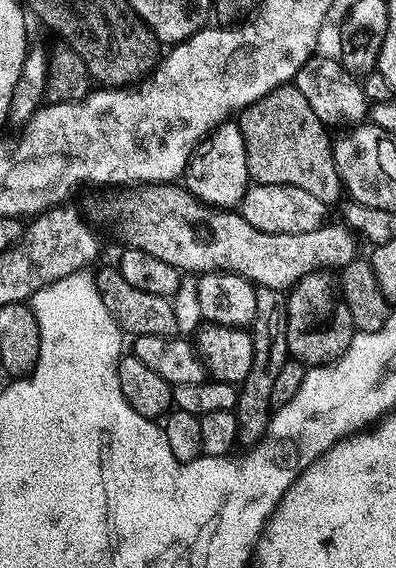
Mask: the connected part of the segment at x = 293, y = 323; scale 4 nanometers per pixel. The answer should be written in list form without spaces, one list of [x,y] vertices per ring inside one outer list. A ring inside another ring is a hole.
[[[327,270],[305,274],[285,296],[287,351],[308,366],[332,364],[341,358],[357,331],[353,314],[349,314],[349,306],[343,301],[340,281],[331,276],[334,275]]]

